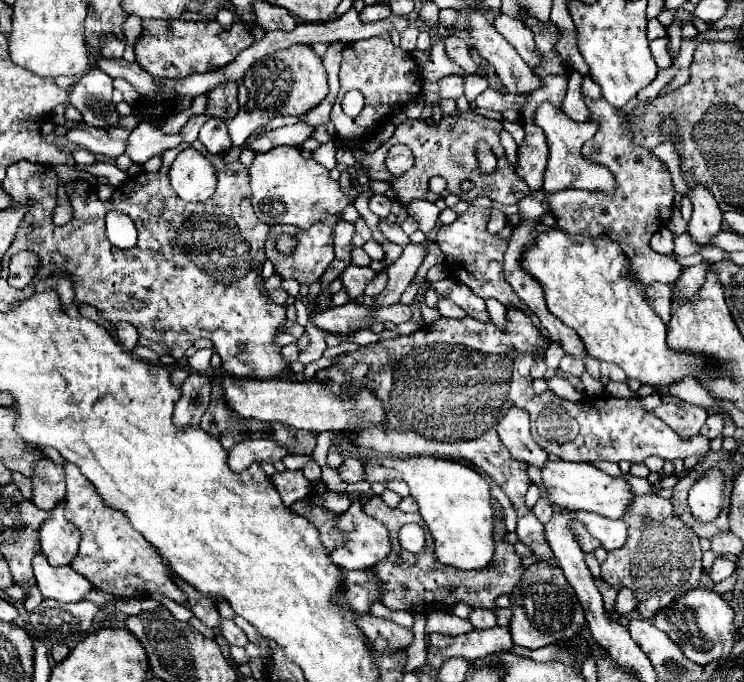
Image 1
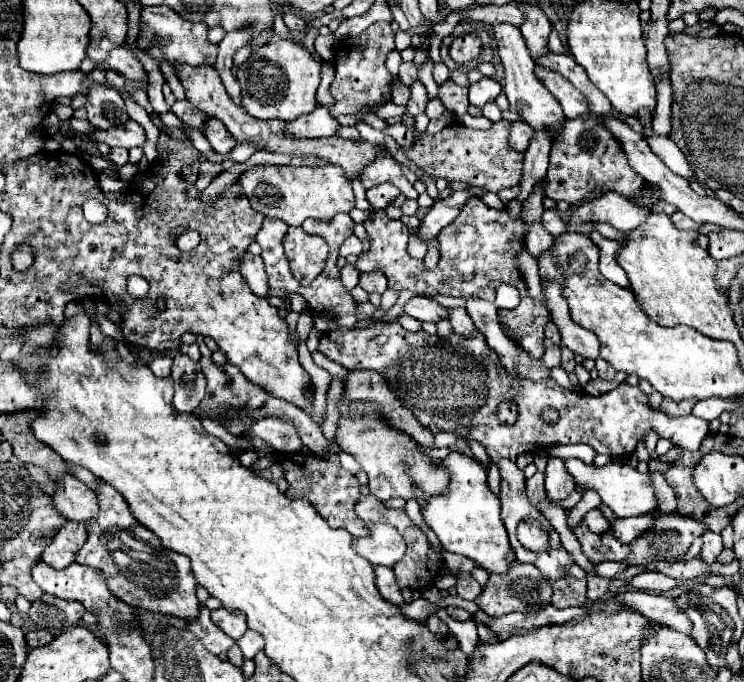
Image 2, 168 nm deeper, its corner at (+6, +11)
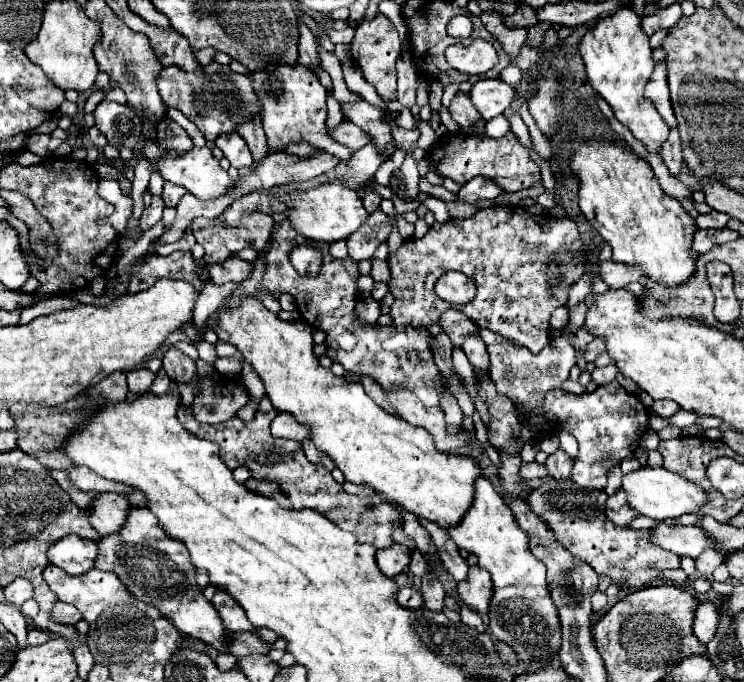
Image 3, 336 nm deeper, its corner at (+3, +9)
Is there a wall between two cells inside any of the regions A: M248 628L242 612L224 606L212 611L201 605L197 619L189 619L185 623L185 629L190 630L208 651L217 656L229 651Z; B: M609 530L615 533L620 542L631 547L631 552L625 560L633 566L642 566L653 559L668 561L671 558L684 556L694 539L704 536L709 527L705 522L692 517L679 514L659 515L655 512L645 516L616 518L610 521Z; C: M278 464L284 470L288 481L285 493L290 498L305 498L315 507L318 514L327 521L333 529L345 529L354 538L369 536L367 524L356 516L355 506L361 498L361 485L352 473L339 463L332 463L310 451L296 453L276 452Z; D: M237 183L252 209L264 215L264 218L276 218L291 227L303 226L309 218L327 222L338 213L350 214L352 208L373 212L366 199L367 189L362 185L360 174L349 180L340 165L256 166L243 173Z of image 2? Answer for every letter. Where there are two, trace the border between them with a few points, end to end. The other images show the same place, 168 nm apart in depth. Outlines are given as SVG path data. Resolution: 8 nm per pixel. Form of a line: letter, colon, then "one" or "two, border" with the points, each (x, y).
A: two, border (210, 610), (211, 620), (235, 640)
B: two, border (651, 515), (652, 528), (628, 543)
C: one
D: two, border (351, 180), (353, 194), (355, 207)

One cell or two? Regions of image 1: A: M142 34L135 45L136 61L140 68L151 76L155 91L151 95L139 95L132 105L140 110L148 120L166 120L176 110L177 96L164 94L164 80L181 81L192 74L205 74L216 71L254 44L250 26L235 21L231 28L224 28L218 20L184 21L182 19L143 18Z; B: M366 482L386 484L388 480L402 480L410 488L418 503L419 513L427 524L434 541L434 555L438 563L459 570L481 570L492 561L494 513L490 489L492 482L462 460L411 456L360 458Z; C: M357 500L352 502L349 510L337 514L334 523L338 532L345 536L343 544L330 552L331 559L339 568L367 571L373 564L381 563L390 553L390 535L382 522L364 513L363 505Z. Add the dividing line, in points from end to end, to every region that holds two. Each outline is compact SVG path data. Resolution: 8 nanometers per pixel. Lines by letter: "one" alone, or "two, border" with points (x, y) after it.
A: one
B: one
C: one

